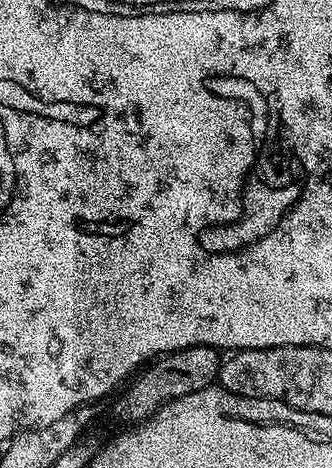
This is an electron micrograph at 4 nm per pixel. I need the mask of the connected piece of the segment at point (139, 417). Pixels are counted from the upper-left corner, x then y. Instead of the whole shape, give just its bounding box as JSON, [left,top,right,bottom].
[116,344,223,422]

